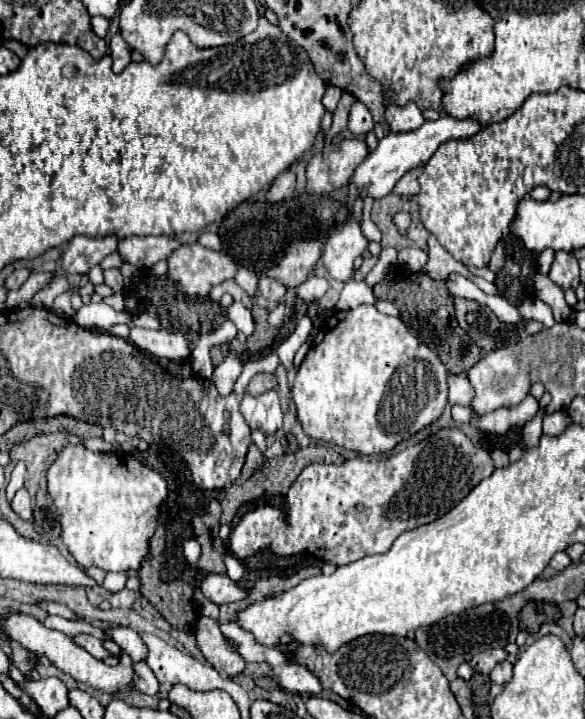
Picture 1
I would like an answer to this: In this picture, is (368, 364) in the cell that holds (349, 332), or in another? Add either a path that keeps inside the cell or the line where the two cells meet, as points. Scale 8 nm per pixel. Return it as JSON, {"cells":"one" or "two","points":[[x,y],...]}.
{"cells":"one","points":[[345,355]]}

